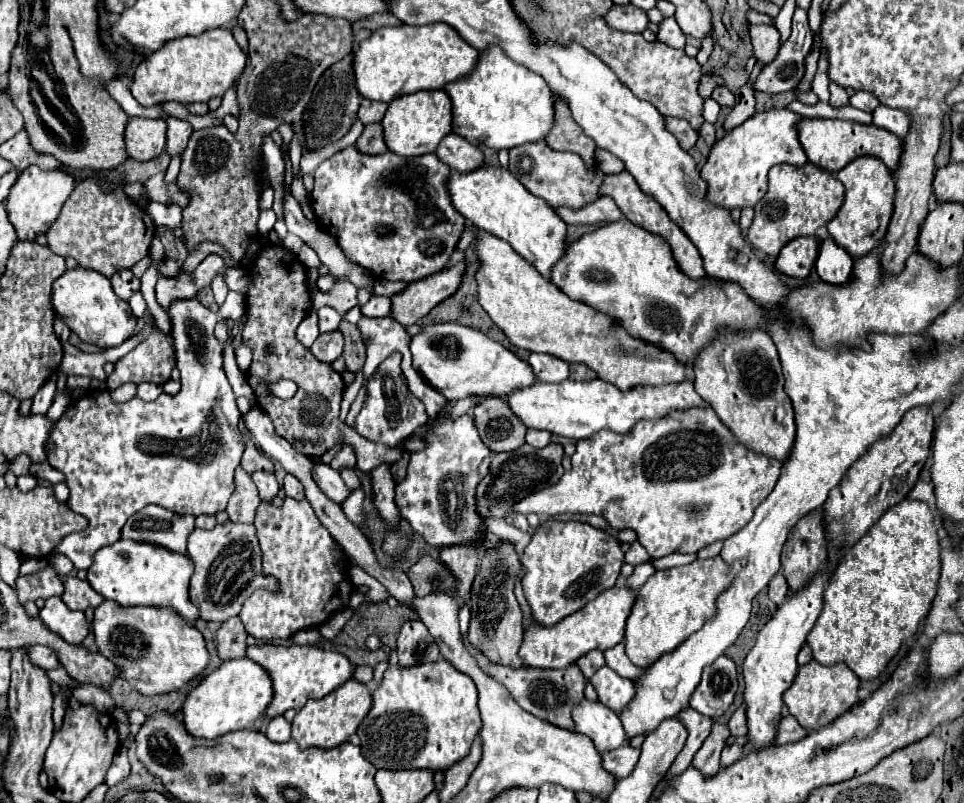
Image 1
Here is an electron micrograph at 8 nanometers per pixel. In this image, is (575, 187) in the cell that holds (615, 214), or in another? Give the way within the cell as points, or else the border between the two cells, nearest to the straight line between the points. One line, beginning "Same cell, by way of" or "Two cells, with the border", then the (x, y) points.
Two cells, with the border (553, 207), (565, 206), (579, 210), (589, 203), (595, 202), (599, 197)

